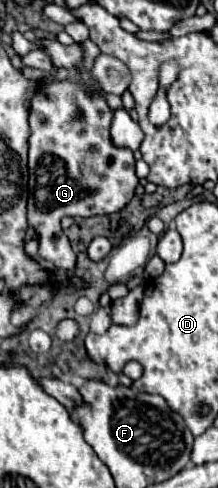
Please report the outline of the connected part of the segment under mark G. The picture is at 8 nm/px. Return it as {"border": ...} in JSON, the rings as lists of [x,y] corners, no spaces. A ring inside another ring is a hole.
{"border":[[[43,81],[31,99],[29,111],[29,203],[27,219],[39,235],[39,257],[61,271],[73,271],[77,253],[71,249],[59,221],[65,215],[109,215],[123,209],[135,195],[139,179],[135,175],[135,157],[131,149],[113,145],[109,127],[113,111],[99,95],[89,95],[75,81]]]}

